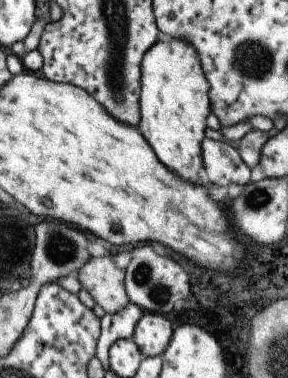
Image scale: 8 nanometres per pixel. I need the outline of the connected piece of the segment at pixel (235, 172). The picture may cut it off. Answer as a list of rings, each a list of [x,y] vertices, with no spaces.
[[[204,138],[201,143],[201,161],[203,172],[211,184],[227,186],[250,183],[250,169],[241,162],[237,150],[225,141]]]

